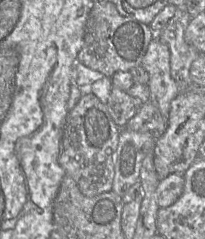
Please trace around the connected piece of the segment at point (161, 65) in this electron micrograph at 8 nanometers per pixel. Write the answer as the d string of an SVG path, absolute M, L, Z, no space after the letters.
M155 34L141 65L149 74L149 101L158 108L168 122L171 101L179 94L180 88L170 73L170 50Z

